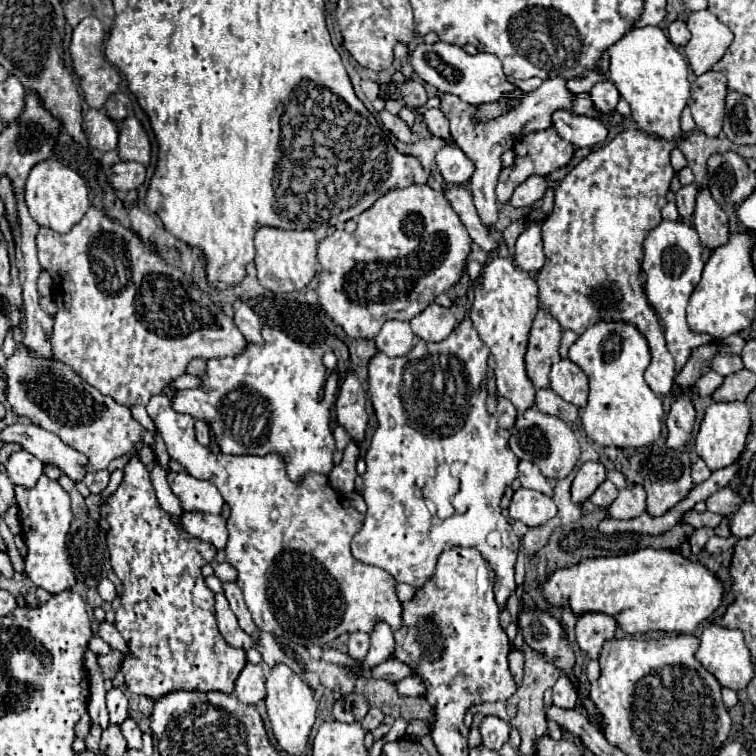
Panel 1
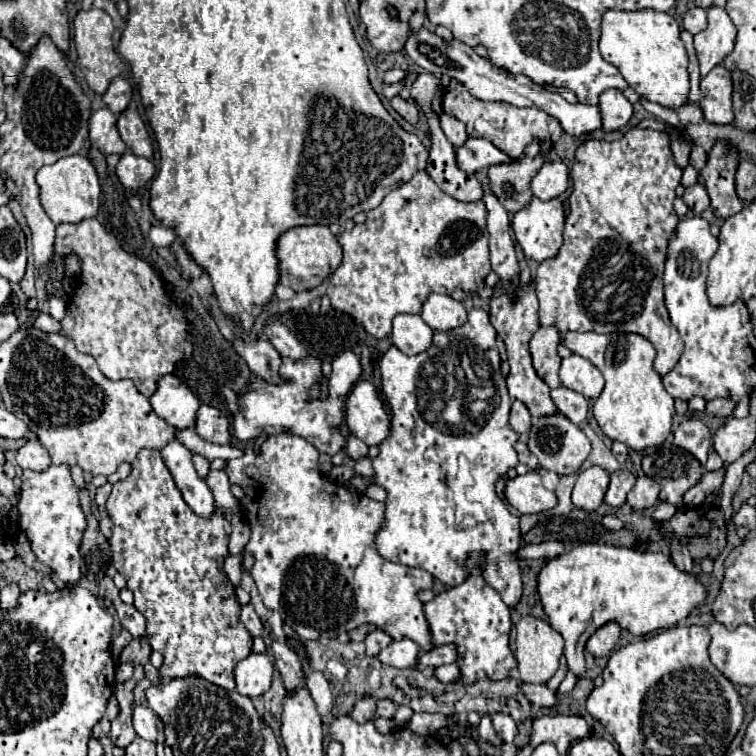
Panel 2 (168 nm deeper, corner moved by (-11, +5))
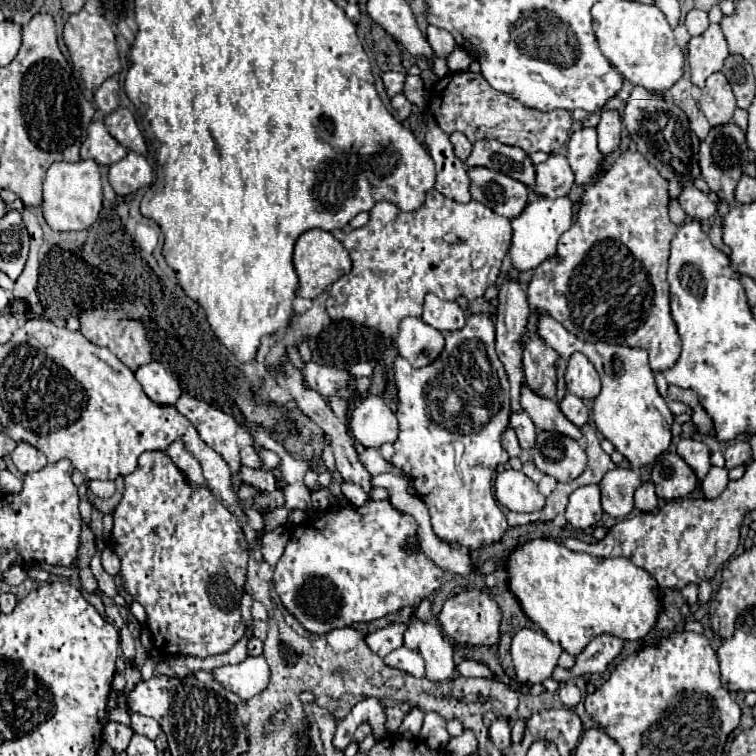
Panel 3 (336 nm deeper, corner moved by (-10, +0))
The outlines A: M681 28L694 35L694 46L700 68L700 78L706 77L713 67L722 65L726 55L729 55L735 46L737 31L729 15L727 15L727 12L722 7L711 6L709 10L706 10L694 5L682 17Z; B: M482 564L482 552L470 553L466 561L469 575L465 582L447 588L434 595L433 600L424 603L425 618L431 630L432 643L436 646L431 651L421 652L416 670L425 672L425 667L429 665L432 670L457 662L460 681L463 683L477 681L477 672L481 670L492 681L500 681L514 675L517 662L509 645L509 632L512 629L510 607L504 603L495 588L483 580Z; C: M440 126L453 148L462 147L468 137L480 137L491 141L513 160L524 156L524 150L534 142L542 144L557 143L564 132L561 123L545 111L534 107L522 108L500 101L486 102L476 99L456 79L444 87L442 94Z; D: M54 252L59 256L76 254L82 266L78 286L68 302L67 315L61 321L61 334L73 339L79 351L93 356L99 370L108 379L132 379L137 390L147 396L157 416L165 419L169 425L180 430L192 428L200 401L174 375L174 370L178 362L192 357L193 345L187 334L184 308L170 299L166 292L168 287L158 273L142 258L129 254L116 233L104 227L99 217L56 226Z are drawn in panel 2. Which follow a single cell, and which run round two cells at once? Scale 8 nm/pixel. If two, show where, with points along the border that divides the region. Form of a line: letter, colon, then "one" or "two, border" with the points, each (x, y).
A: two, border (707, 10), (707, 25), (694, 35)
B: two, border (436, 646), (452, 643), (459, 653), (457, 661)
C: two, border (442, 112), (458, 118), (465, 125), (465, 131), (468, 136)
D: two, border (173, 374), (164, 374), (156, 382), (156, 387), (148, 398)

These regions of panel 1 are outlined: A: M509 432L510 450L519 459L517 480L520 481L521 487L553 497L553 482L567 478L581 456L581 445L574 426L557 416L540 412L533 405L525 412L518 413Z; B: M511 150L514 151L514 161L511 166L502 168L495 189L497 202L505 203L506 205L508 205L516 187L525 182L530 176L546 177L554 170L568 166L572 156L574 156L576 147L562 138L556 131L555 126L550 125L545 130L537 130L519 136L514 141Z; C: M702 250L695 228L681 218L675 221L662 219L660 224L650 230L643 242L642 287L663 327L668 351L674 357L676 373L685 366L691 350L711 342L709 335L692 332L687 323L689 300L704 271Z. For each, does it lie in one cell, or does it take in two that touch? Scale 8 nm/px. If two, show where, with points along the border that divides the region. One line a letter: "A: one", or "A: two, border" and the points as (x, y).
A: two, border (519, 460), (531, 461), (552, 482)
B: one
C: one

